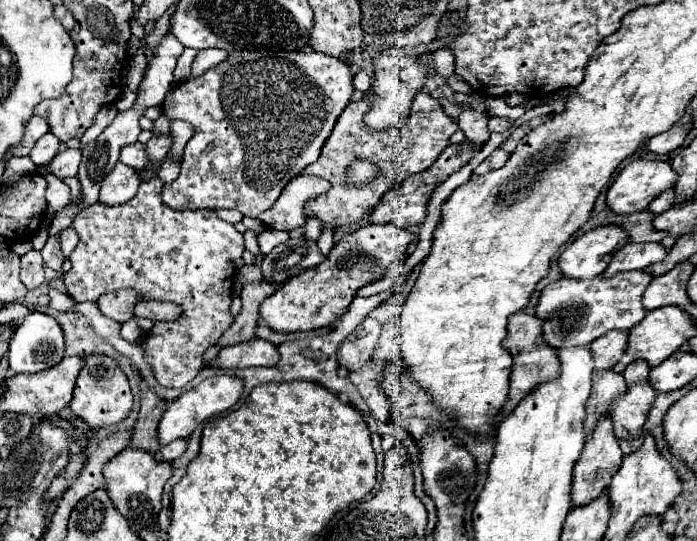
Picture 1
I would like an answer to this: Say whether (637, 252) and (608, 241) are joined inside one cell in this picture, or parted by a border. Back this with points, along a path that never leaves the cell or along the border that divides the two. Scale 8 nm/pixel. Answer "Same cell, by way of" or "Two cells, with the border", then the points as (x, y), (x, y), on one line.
Two cells, with the border (602, 276), (603, 271), (609, 266), (613, 255), (630, 242)

